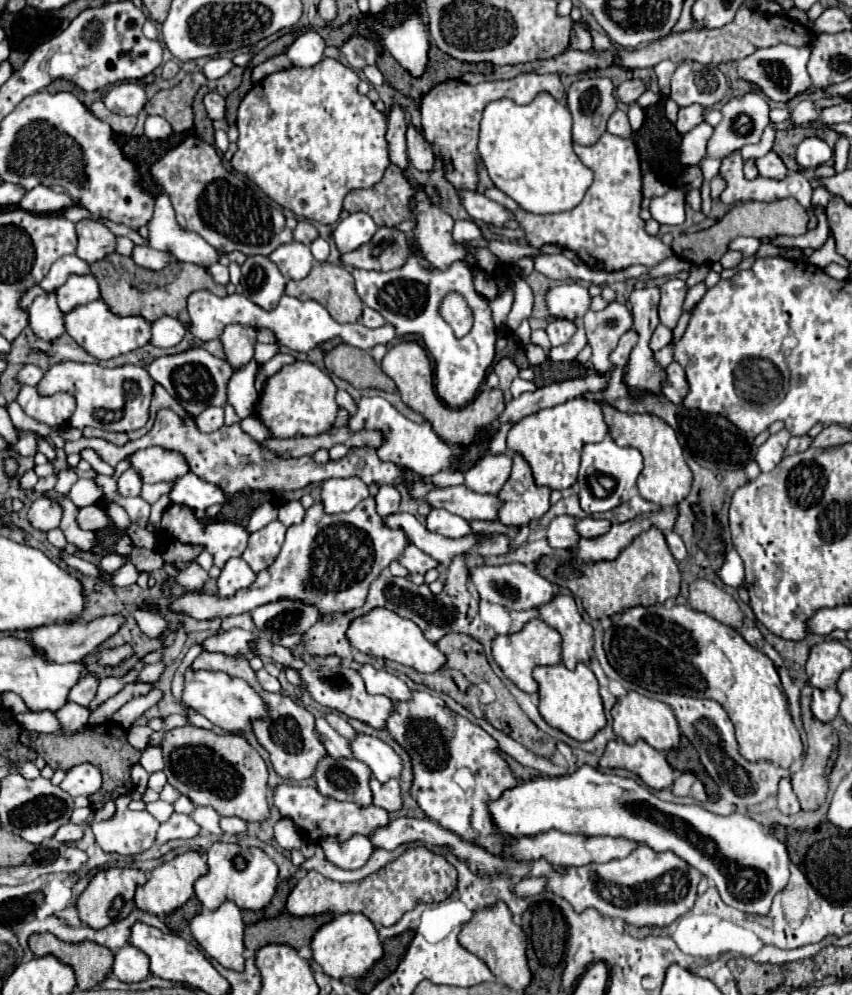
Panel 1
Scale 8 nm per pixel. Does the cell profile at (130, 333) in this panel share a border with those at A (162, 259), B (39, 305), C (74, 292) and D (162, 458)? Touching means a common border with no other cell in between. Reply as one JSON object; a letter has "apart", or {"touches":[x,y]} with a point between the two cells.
{"A":"apart","B":{"touches":[65,324]},"C":{"touches":[82,305]},"D":"apart"}

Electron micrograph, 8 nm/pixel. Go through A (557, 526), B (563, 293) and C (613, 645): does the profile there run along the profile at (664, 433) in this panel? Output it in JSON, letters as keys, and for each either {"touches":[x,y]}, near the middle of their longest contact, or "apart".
{"A":"apart","B":"apart","C":"apart"}

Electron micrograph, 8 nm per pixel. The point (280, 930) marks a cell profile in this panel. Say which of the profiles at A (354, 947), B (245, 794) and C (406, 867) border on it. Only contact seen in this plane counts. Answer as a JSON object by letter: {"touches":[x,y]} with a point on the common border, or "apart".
{"A":{"touches":[319,928]},"B":"apart","C":{"touches":[309,915]}}

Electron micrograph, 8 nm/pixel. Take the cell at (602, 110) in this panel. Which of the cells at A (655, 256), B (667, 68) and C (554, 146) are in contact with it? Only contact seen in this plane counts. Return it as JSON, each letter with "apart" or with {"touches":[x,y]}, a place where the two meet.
{"A":{"touches":[591,144]},"B":"apart","C":{"touches":[572,120]}}

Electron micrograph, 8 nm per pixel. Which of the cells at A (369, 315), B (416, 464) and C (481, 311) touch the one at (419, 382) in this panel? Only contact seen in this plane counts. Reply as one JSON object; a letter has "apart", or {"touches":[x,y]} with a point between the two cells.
{"A":"apart","B":{"touches":[438,437]},"C":{"touches":[445,402]}}

